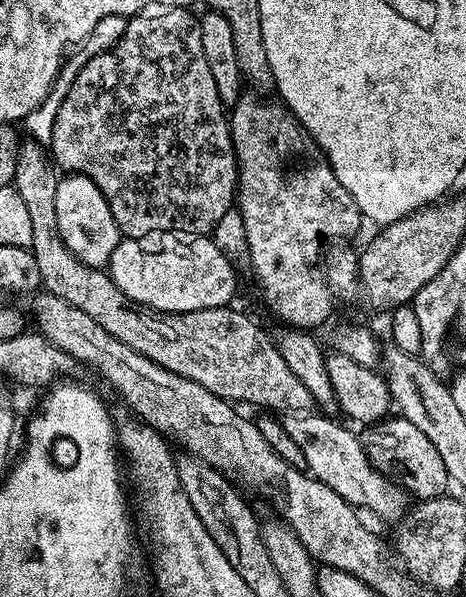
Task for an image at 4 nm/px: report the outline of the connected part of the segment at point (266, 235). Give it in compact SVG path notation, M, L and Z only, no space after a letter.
M241 95L240 101L230 109L230 127L238 165L238 211L245 226L246 252L252 255L252 268L264 291L264 300L289 329L316 330L334 307L324 274L326 245L353 239L351 236L362 225L360 208L346 190L343 179L336 177L333 161L326 158L318 142L314 142L298 117L283 103L271 104L260 96Z

